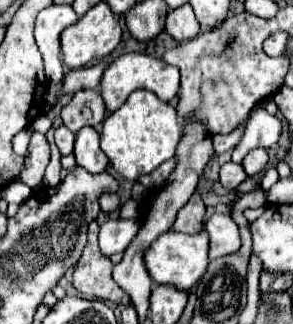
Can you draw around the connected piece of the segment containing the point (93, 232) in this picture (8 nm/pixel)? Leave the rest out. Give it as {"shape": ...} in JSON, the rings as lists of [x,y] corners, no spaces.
{"shape":[[[93,221],[89,225],[89,241],[73,273],[73,285],[81,295],[99,297],[103,301],[113,301],[117,305],[129,305],[129,295],[123,289],[119,289],[111,277],[113,263],[99,251],[97,233],[99,225],[97,221]]]}

